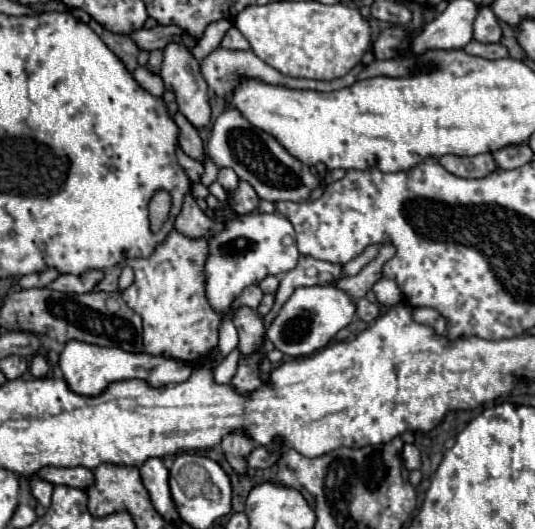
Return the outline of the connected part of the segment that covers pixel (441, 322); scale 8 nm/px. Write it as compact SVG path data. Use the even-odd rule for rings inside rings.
M417 307L413 309L413 319L421 325L427 325L431 327L437 335L443 335L447 325L445 325L445 319L435 311L435 309L425 309L425 307Z

